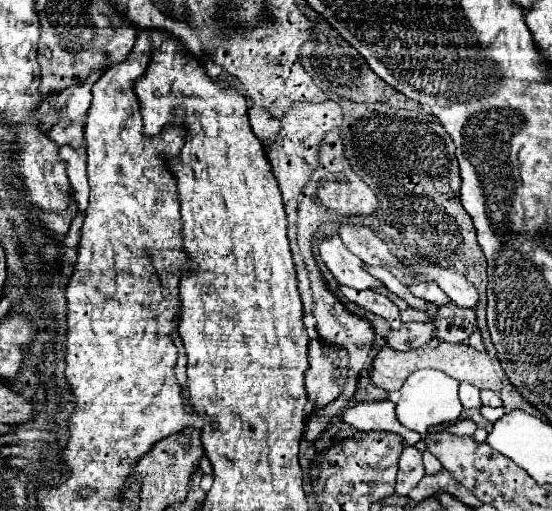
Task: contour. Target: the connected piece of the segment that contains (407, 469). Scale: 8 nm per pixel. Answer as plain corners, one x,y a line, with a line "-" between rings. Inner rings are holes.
406,446
400,464
398,464
398,478
396,478
396,494
408,494
424,476
422,454
416,446

